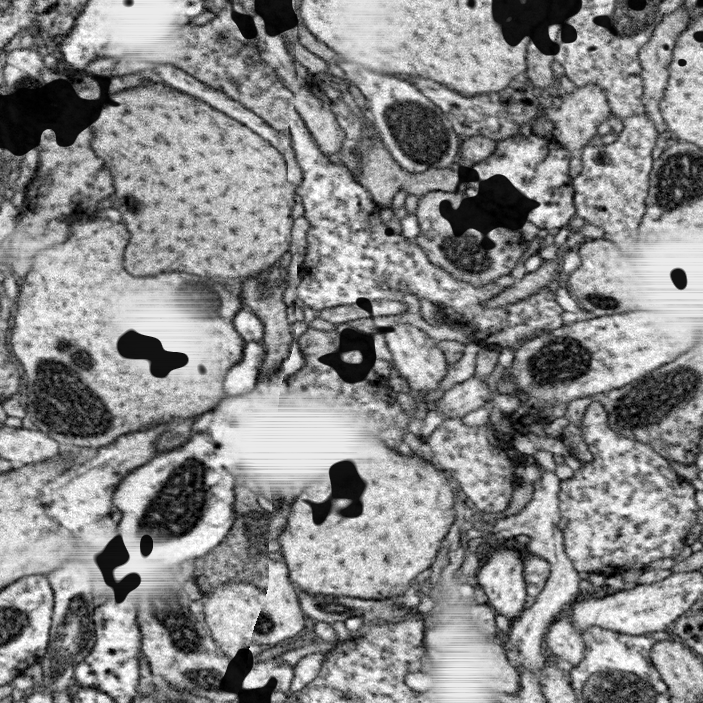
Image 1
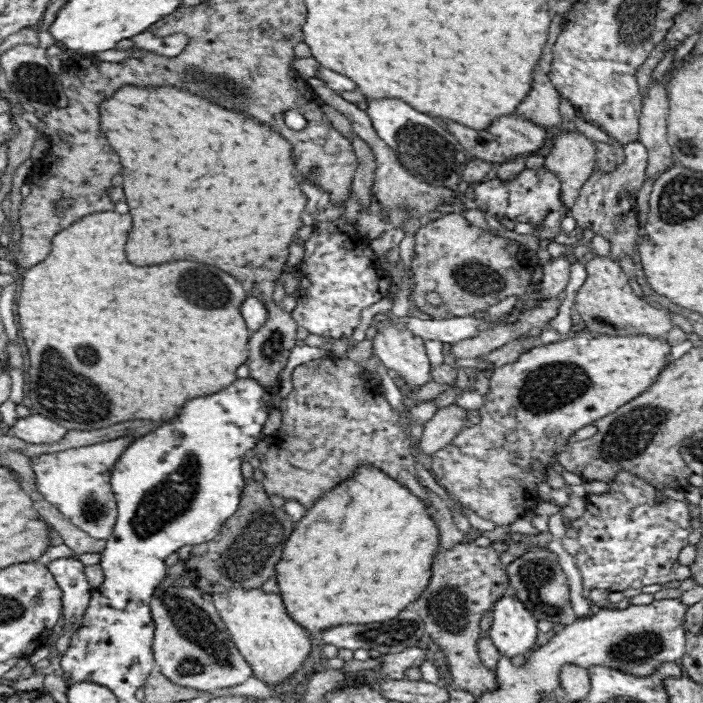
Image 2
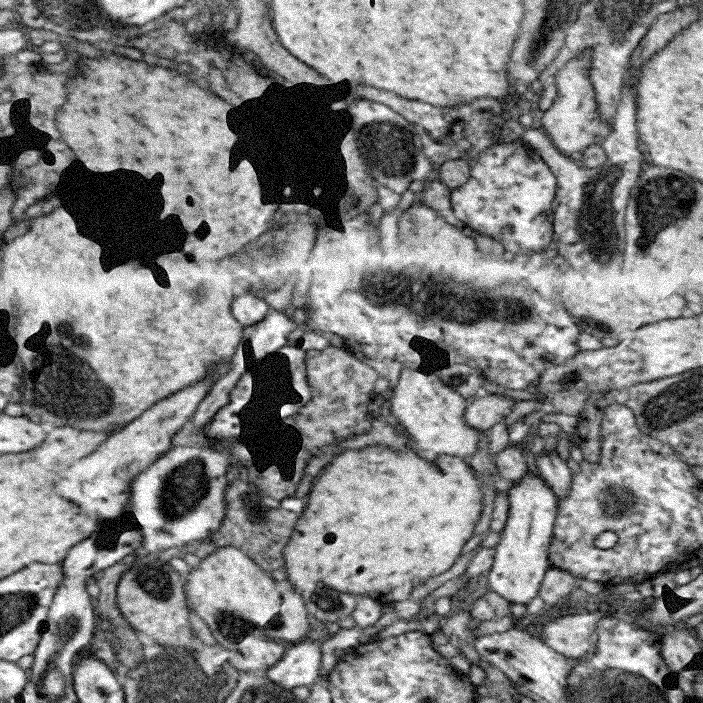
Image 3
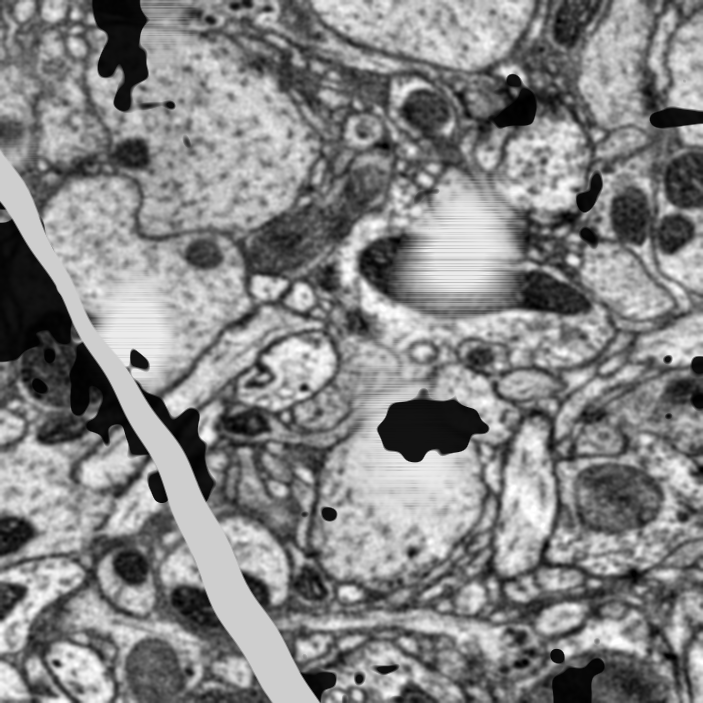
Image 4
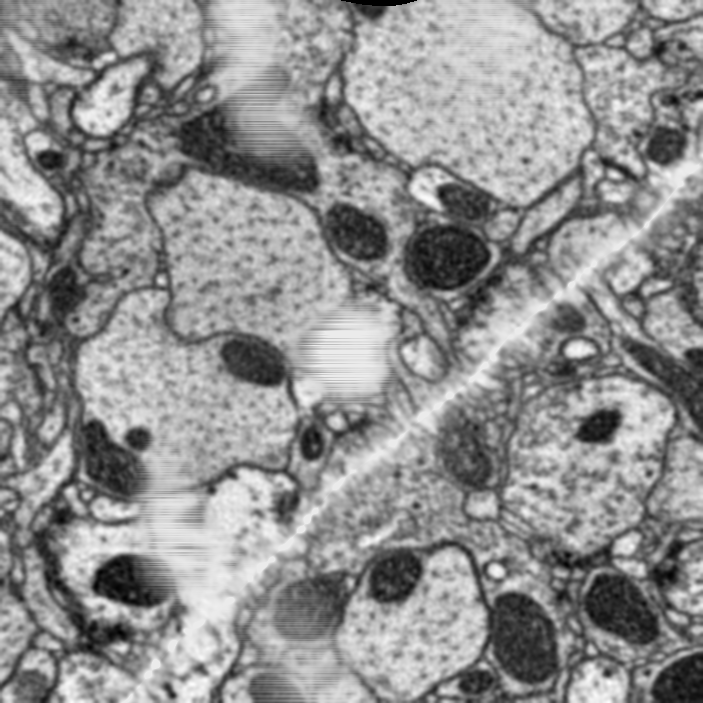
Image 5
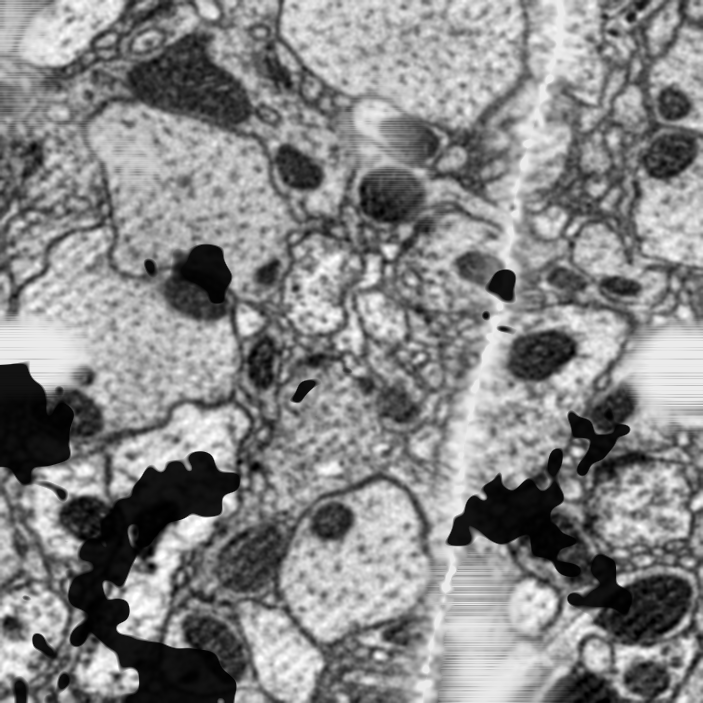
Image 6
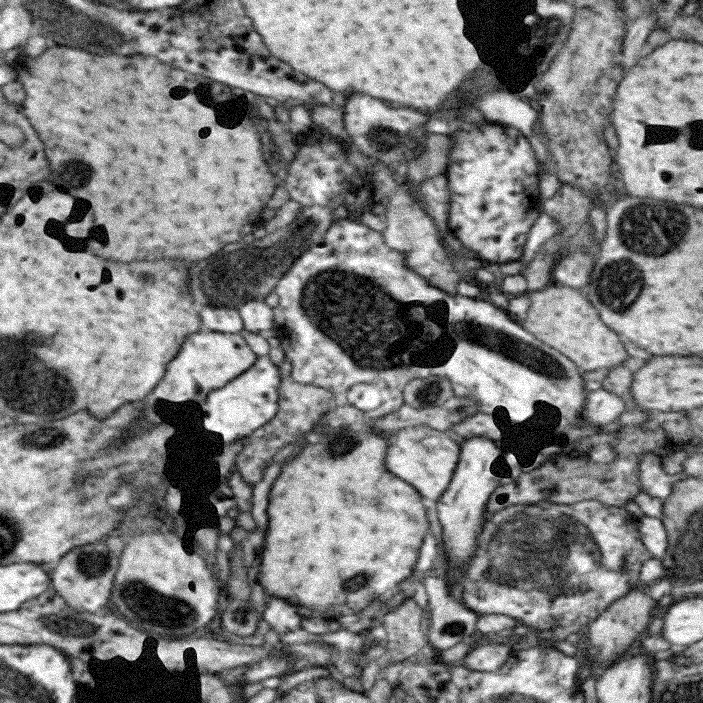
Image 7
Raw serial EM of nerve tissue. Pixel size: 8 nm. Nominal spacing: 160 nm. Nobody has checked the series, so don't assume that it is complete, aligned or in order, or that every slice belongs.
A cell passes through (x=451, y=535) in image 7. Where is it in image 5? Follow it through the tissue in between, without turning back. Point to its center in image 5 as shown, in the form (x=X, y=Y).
(x=598, y=694)

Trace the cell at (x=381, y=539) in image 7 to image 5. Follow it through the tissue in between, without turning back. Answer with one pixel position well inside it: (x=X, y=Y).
(x=417, y=618)

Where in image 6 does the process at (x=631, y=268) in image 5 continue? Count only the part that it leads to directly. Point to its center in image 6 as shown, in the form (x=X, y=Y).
(x=549, y=225)

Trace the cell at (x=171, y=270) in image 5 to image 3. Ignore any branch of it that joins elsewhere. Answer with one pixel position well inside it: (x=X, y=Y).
(x=200, y=182)

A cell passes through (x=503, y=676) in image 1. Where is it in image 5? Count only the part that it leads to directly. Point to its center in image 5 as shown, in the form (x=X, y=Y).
(x=389, y=495)

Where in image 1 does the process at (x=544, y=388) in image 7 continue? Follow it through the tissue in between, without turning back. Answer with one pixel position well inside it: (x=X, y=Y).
(x=351, y=257)

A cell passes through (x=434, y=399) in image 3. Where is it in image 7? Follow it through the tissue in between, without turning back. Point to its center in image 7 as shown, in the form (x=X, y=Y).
(x=425, y=459)

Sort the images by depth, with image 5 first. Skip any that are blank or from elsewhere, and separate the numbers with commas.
5, 6, 2, 1, 3, 4, 7

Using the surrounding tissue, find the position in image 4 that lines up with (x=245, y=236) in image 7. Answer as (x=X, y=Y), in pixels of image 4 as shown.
(x=296, y=198)

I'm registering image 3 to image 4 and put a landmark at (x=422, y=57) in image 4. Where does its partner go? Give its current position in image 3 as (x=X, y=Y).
(x=386, y=77)

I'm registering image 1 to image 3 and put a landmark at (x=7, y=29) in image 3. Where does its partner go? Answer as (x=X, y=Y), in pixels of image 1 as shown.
(x=24, y=38)

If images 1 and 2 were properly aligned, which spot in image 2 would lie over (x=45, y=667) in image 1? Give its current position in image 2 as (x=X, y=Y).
(x=46, y=649)

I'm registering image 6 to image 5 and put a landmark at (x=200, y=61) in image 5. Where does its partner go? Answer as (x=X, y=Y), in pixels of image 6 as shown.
(x=143, y=4)

